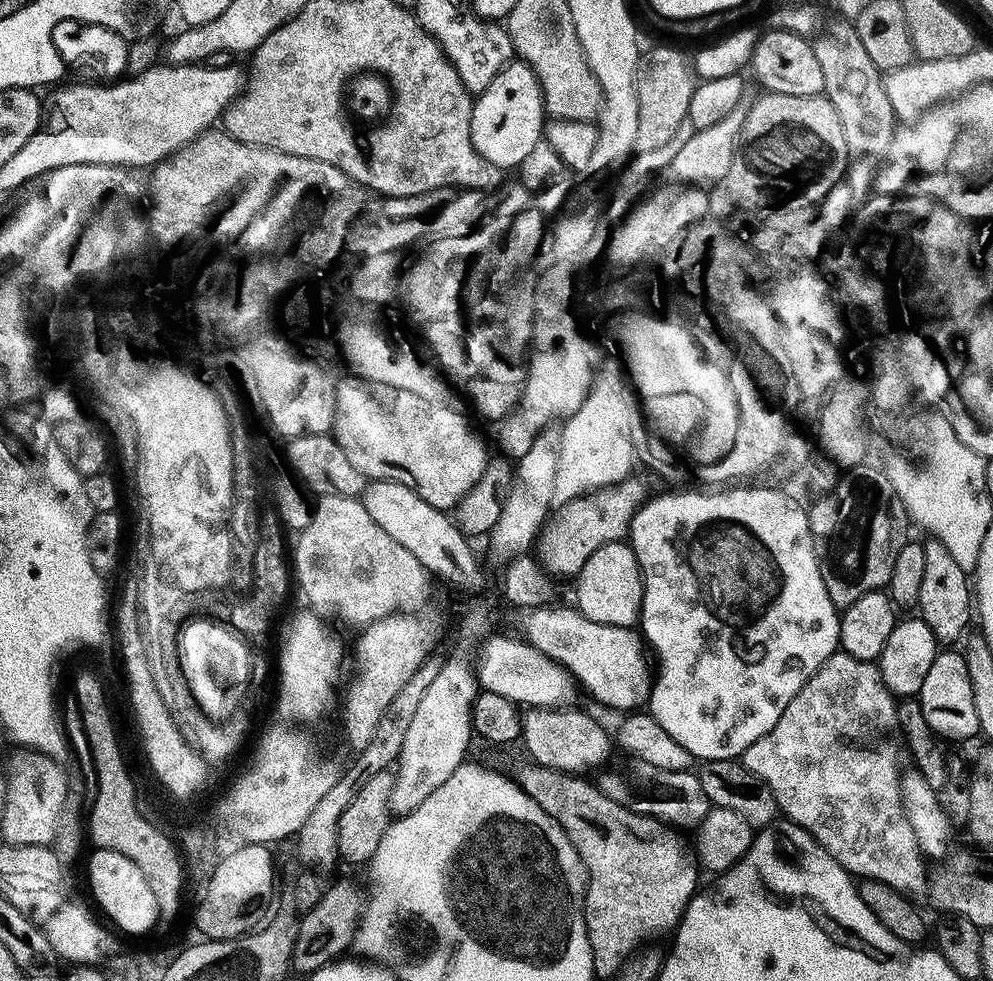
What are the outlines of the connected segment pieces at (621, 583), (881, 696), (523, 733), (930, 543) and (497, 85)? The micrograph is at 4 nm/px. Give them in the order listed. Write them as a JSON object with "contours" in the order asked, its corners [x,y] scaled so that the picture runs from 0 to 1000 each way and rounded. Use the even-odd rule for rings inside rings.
{"contours":[[[[616,551],[594,565],[590,577],[578,589],[580,595],[579,619],[594,634],[606,634],[610,638],[635,640],[644,633],[649,594],[635,554]]],[[[843,663],[828,679],[815,691],[812,699],[800,707],[796,720],[788,724],[788,732],[779,736],[779,744],[775,744],[763,756],[756,758],[749,767],[747,778],[751,785],[767,793],[775,805],[782,811],[784,827],[793,833],[797,839],[808,842],[817,852],[832,865],[837,873],[862,895],[873,895],[892,899],[892,903],[900,903],[900,907],[909,909],[915,915],[922,915],[922,912],[930,910],[937,900],[936,886],[931,886],[933,874],[926,867],[924,854],[920,854],[920,845],[916,842],[916,834],[912,832],[910,825],[910,813],[908,807],[908,784],[906,785],[906,767],[908,771],[908,754],[904,749],[902,740],[902,719],[897,705],[890,698],[890,693],[886,690],[885,680],[879,674],[865,674],[854,668],[849,663]]],[[[573,720],[570,722],[534,722],[531,723],[524,731],[524,754],[526,755],[526,759],[528,758],[528,762],[533,767],[535,774],[539,776],[539,778],[546,780],[548,783],[557,783],[558,785],[562,785],[563,787],[574,787],[577,789],[592,789],[592,786],[595,783],[603,784],[605,781],[603,779],[608,779],[612,775],[612,770],[615,767],[618,767],[618,758],[614,753],[614,746],[607,742],[606,739],[603,738],[602,735],[599,734],[598,731],[595,730],[592,726],[583,726],[583,721]]],[[[938,548],[930,551],[933,573],[928,584],[928,601],[924,601],[922,616],[926,624],[925,631],[931,632],[937,640],[941,650],[951,659],[959,656],[972,647],[975,636],[975,612],[977,616],[977,587],[976,584],[961,573],[961,565],[949,557],[947,550]],[[972,639],[972,640],[971,640]]],[[[520,59],[511,65],[478,99],[473,116],[473,145],[477,153],[490,167],[496,167],[505,173],[523,172],[526,161],[548,138],[550,115],[546,92],[540,76],[527,61]]]]}

